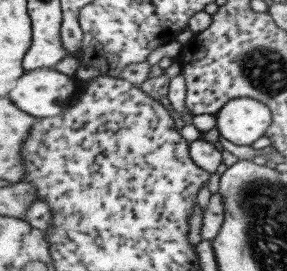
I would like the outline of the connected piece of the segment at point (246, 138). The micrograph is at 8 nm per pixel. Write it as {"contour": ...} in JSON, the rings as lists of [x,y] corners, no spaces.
{"contour":[[[253,98],[227,100],[215,112],[215,127],[219,135],[238,146],[249,145],[265,132],[271,123],[268,107]]]}

